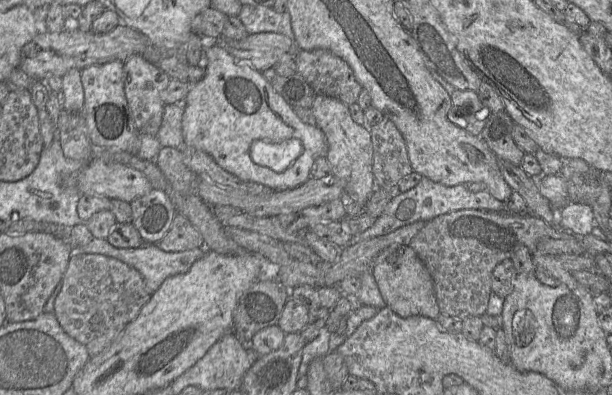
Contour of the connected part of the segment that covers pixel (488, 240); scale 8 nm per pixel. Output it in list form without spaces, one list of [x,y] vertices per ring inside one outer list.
[[[464,209],[440,215],[428,221],[424,228],[411,240],[409,246],[428,269],[435,289],[436,300],[441,314],[458,319],[485,314],[489,302],[491,276],[494,268],[503,260],[510,259],[516,247],[526,246],[531,254],[580,255],[585,253],[578,237],[568,233],[558,224],[549,226],[543,220],[529,214],[489,212]]]

